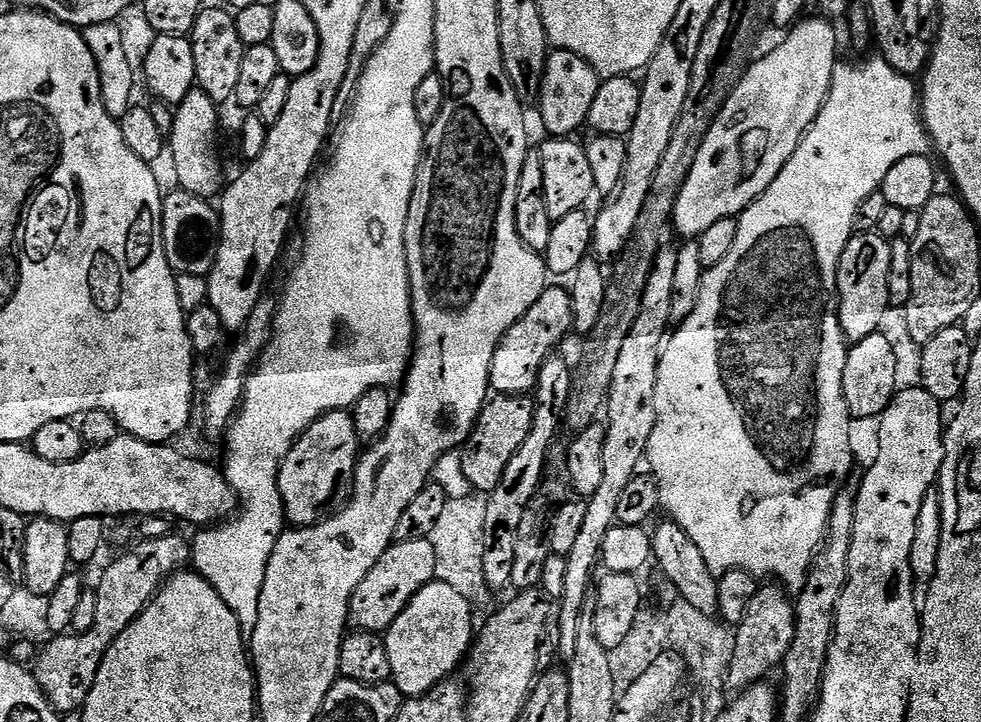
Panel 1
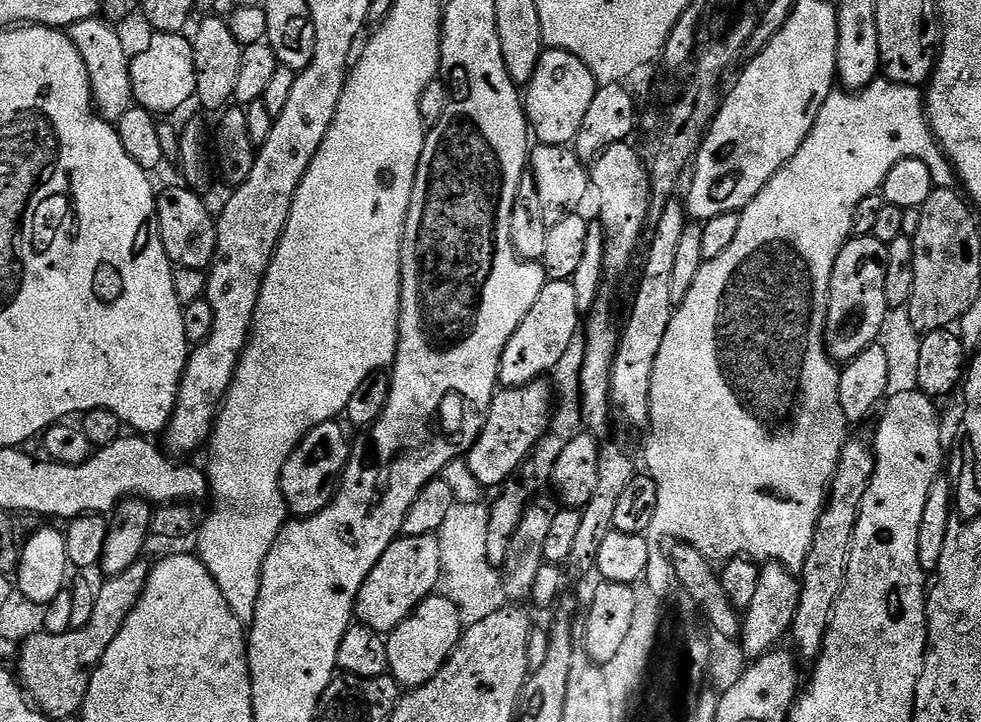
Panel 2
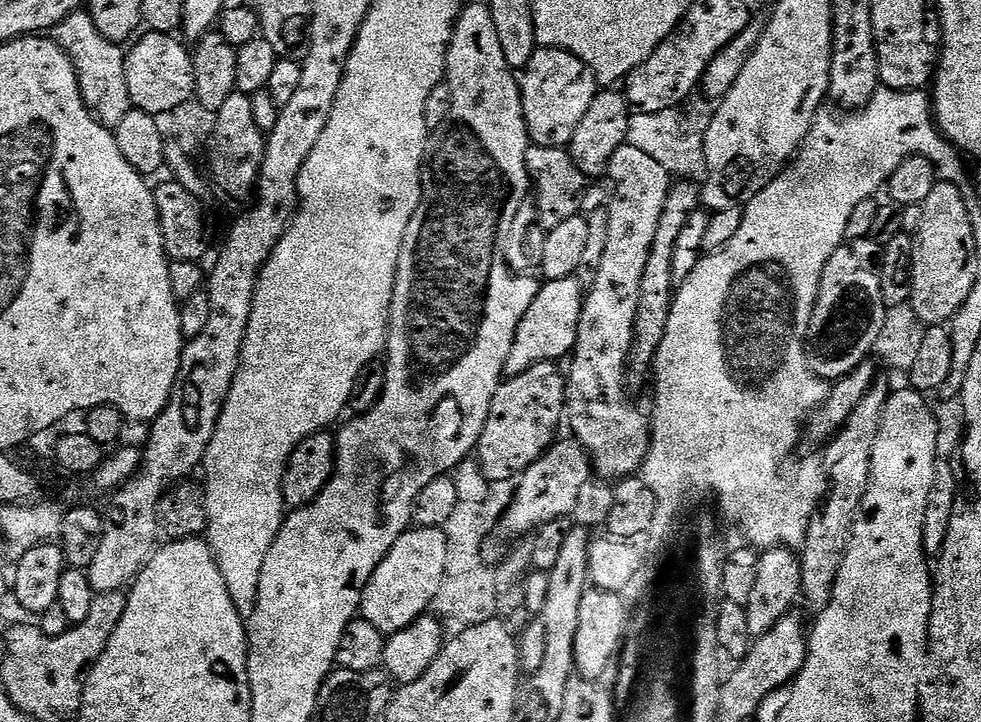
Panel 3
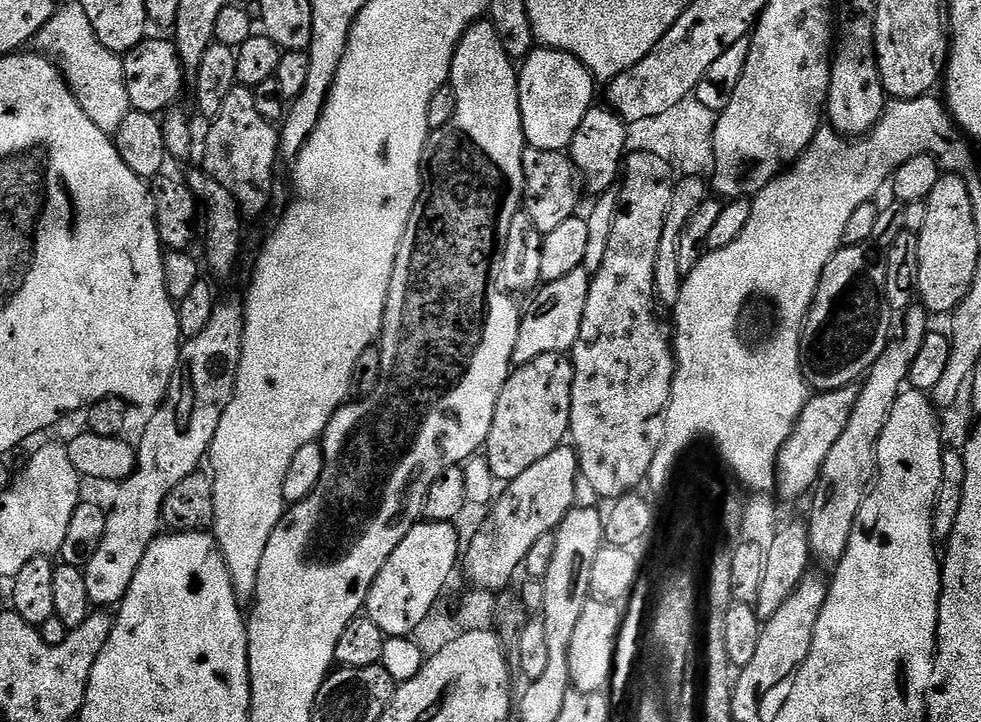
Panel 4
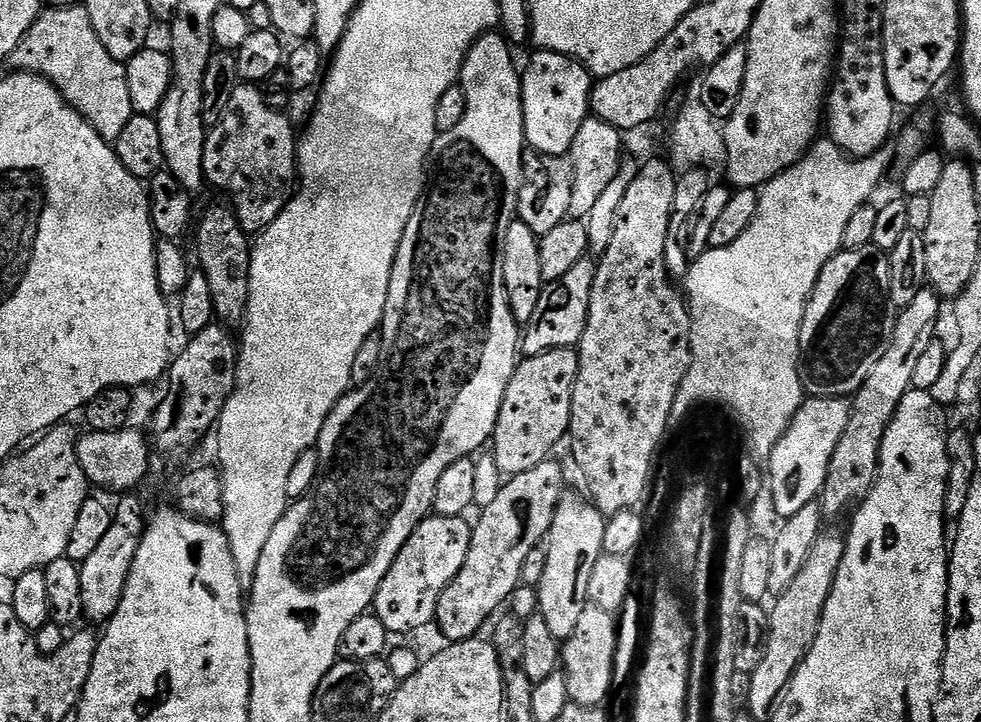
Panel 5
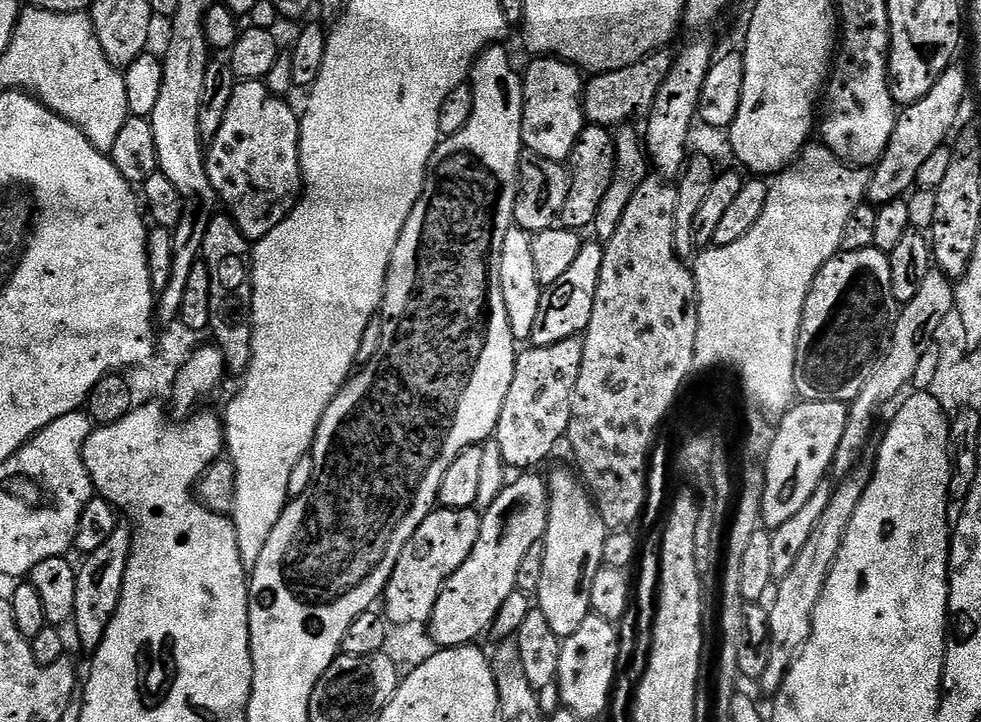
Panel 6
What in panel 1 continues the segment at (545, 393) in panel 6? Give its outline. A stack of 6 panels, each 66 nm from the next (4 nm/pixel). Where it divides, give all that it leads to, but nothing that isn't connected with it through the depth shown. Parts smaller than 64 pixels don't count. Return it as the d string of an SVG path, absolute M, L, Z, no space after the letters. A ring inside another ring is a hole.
M527 395L502 396L489 399L476 420L476 429L468 436L459 453L462 458L462 474L473 490L480 494L491 494L498 486L510 458L518 454L518 446L526 442L530 426L534 422L534 403Z

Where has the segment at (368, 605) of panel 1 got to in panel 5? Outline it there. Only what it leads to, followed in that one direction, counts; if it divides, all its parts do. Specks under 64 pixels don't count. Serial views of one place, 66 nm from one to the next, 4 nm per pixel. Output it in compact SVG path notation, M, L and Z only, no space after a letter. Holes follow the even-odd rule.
M429 515L416 527L414 534L410 534L406 546L398 550L398 558L394 558L394 566L386 570L386 578L382 578L382 586L378 586L378 594L374 601L374 614L382 622L382 626L386 626L389 634L409 634L416 627L435 621L438 598L444 593L446 586L450 586L458 570L462 570L466 554L470 550L473 525L467 524L466 521L464 516Z

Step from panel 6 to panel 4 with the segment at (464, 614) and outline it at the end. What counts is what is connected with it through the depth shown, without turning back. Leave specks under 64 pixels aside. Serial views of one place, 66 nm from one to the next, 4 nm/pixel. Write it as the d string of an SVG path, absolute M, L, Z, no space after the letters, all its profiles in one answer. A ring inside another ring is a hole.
M561 446L555 448L550 454L546 454L542 462L534 462L534 466L526 470L526 474L518 474L518 478L510 481L505 487L508 489L505 492L503 489L497 495L490 508L492 513L481 522L480 529L472 536L472 541L469 544L467 541L466 551L462 556L462 572L464 568L465 574L476 583L477 589L489 594L499 594L511 585L508 583L511 582L512 575L523 569L526 554L530 554L534 542L538 542L542 534L555 532L562 518L566 518L566 514L577 503L576 480L578 484L580 479L580 463L576 457L576 449L571 446Z

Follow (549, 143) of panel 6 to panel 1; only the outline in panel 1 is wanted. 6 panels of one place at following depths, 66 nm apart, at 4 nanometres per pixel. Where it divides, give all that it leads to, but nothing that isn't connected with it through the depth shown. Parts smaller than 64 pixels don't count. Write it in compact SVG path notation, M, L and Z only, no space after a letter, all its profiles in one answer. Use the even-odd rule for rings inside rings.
M557 48L549 51L546 70L540 87L540 120L549 137L571 137L576 131L587 125L590 105L600 89L601 76L592 69L592 64L586 62L578 54Z

